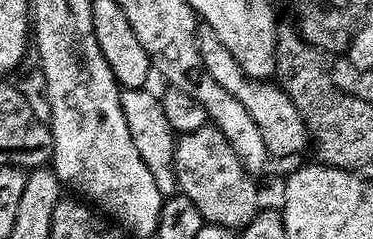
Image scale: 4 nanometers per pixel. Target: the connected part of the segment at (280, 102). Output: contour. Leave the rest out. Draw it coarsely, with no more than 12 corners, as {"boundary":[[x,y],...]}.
{"boundary":[[209,25],[206,71],[258,126],[269,158],[309,148],[306,123],[279,84],[247,77]]}

